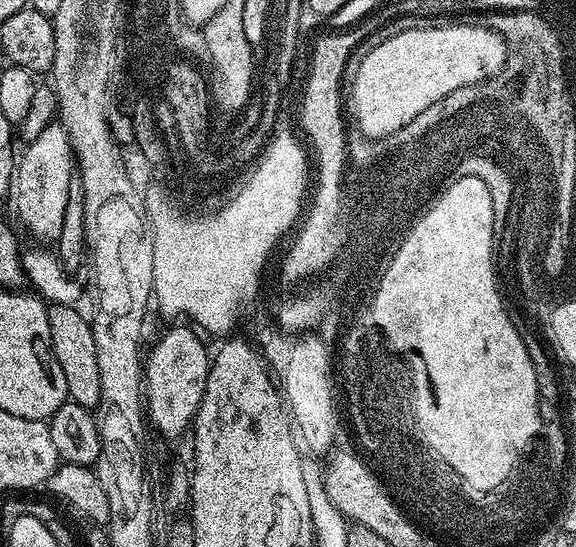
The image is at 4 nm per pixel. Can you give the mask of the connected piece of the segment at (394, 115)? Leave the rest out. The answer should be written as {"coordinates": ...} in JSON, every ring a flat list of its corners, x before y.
{"coordinates":[[432,24,400,32,362,60,359,70,351,75,353,87,347,90,347,110,352,121,357,121,356,129,371,138,385,138,410,124,435,100,455,92,455,88,500,74,511,50,497,30,449,25,453,24]]}

